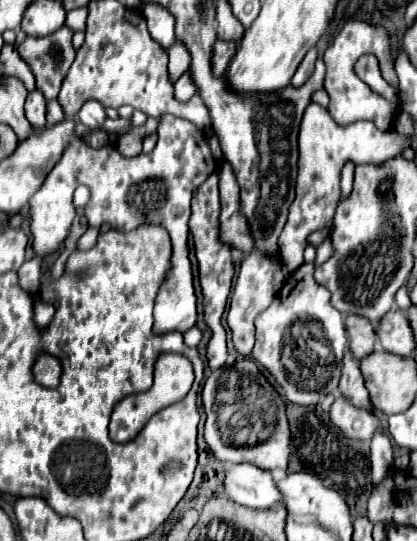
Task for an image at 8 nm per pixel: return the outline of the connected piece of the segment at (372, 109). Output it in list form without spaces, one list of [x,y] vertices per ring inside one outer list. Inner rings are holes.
[[[349,21],[343,25],[343,29],[335,37],[333,45],[325,51],[323,61],[327,65],[323,87],[329,93],[329,107],[327,109],[329,109],[331,117],[341,125],[349,125],[351,121],[367,119],[367,121],[373,121],[381,131],[386,132],[387,129],[391,129],[391,123],[395,121],[395,113],[393,113],[395,107],[389,101],[397,101],[397,89],[395,88],[398,86],[398,77],[394,69],[393,58],[389,57],[387,33],[383,29],[371,27],[365,21]],[[365,53],[373,53],[373,55],[365,55]],[[353,65],[355,65],[355,73],[359,77],[353,73]],[[375,91],[379,91],[379,95]]]

